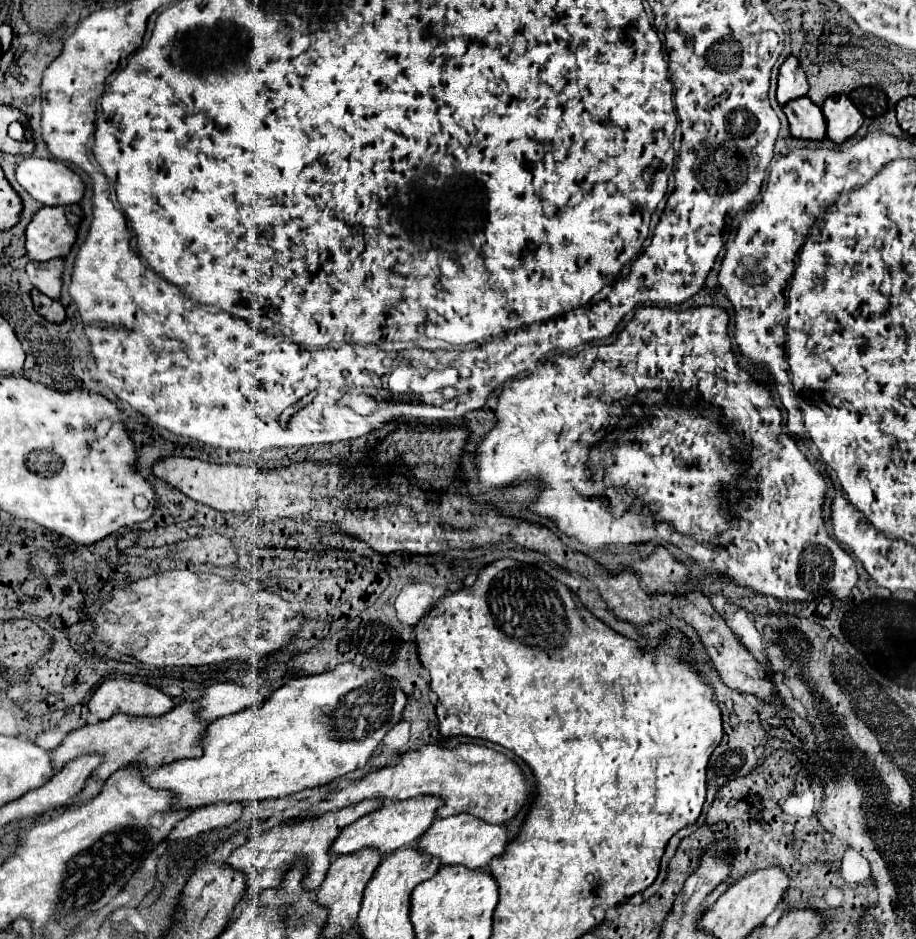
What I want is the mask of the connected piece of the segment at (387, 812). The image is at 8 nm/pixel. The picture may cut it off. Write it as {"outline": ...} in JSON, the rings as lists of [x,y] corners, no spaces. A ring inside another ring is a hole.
{"outline":[[[416,796],[416,798],[404,800],[404,802],[388,802],[388,804],[380,806],[378,810],[366,814],[364,818],[356,820],[354,824],[342,828],[340,834],[336,836],[336,840],[332,842],[332,846],[328,848],[328,852],[332,856],[340,856],[340,854],[358,852],[362,848],[374,848],[384,856],[398,848],[412,846],[412,842],[416,842],[416,838],[420,838],[420,834],[424,834],[424,828],[428,828],[428,824],[432,824],[432,820],[436,818],[436,810],[440,806],[442,806],[442,800],[436,796]]]}

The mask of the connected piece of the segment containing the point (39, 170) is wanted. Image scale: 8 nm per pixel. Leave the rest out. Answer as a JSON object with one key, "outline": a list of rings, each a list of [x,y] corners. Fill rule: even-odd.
{"outline":[[[26,156],[16,168],[16,178],[44,206],[78,204],[84,196],[82,178],[58,160]]]}

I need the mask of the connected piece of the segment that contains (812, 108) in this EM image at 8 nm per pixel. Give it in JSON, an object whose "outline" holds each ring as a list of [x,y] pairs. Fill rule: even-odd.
{"outline":[[[796,98],[782,108],[788,124],[790,134],[802,140],[822,140],[826,138],[826,120],[822,110],[810,98]]]}

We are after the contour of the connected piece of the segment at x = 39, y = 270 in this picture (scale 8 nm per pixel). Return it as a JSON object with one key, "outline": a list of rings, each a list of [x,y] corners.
{"outline":[[[60,258],[48,260],[48,262],[30,262],[26,266],[26,272],[32,280],[32,284],[46,294],[52,300],[60,298],[62,290],[62,272],[64,272],[64,262]]]}

